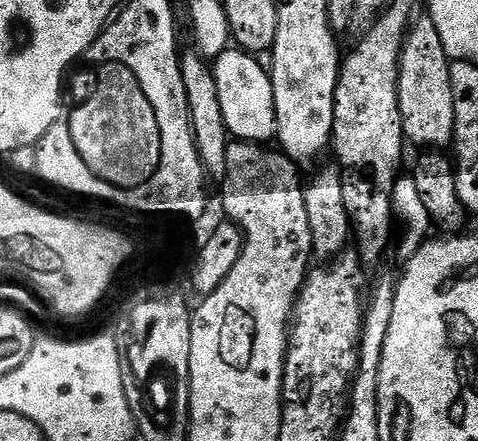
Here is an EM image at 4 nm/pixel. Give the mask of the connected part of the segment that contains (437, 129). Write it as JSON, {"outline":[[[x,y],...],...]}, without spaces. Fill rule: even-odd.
{"outline":[[[419,16],[411,23],[411,28],[407,32],[407,39],[403,41],[403,51],[399,53],[399,107],[401,108],[401,120],[403,121],[403,133],[408,143],[416,142],[419,148],[443,148],[446,142],[450,143],[454,136],[454,96],[453,86],[450,83],[450,66],[452,59],[445,52],[441,44],[441,35],[437,32],[437,24],[433,24],[430,16]]]}

